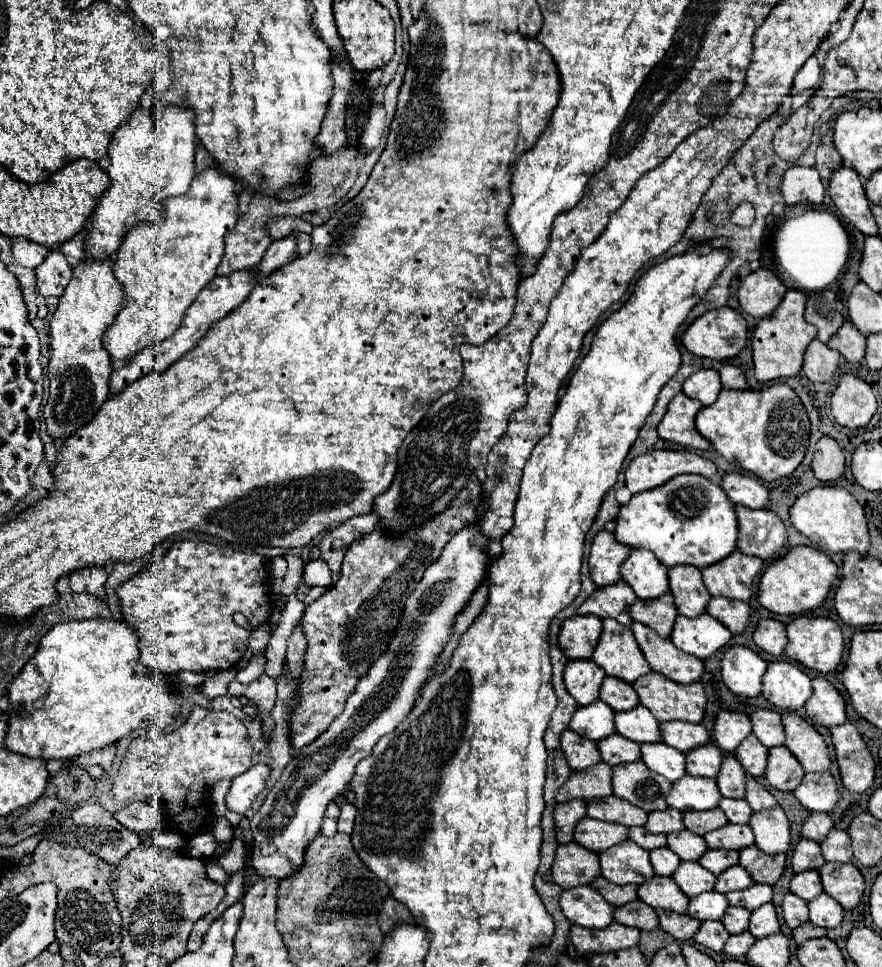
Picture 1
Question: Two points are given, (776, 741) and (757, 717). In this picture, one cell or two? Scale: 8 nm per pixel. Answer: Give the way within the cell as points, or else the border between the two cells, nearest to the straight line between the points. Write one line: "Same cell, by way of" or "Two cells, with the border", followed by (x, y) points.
Same cell, by way of (760, 724)

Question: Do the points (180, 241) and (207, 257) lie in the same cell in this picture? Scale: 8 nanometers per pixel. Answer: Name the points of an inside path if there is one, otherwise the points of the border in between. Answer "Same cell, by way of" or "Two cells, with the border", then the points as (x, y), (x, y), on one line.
Same cell, by way of (195, 246), (201, 256)

